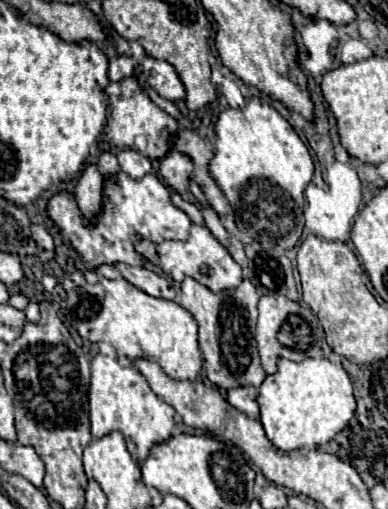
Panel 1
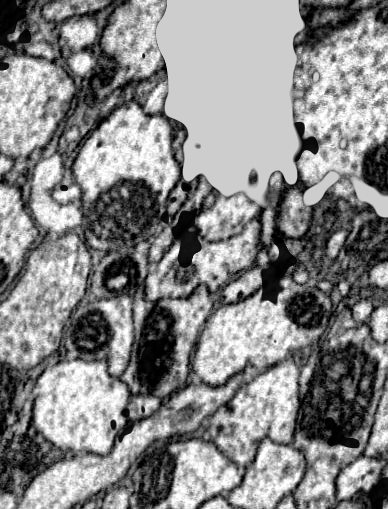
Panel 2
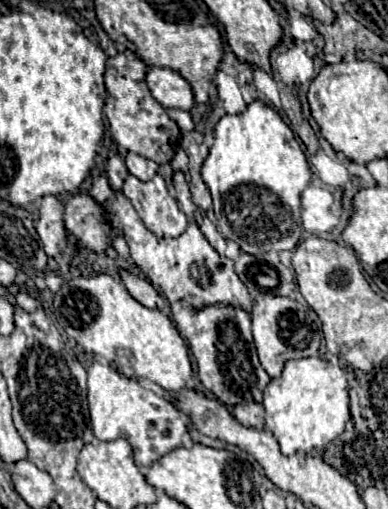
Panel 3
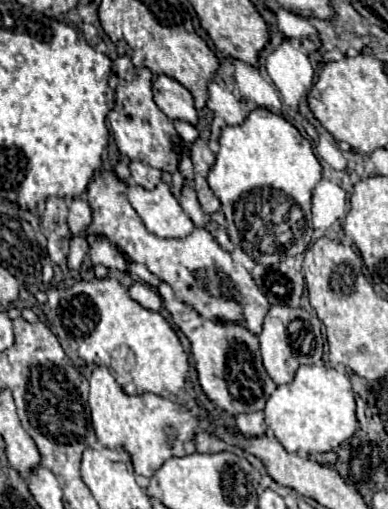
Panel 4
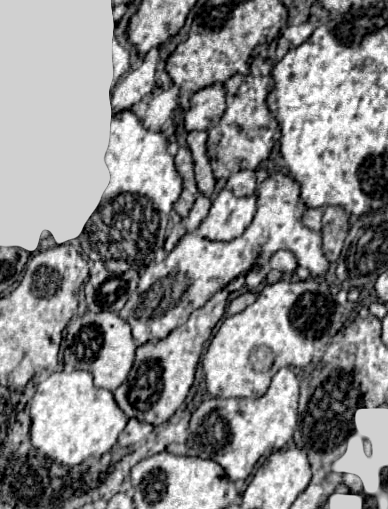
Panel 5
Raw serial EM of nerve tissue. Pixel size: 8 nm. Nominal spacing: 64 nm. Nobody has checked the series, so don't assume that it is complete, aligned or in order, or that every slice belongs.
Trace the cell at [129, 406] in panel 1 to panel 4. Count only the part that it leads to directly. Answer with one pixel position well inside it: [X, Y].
[150, 428]

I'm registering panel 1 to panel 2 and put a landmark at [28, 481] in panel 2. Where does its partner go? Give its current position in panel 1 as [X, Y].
[360, 476]

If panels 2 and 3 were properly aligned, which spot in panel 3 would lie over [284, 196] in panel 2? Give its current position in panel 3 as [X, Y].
[101, 190]

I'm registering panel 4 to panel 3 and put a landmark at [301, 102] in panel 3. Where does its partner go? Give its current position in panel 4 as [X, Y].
[305, 101]

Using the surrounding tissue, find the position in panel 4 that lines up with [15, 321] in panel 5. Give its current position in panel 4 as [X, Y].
[370, 321]

